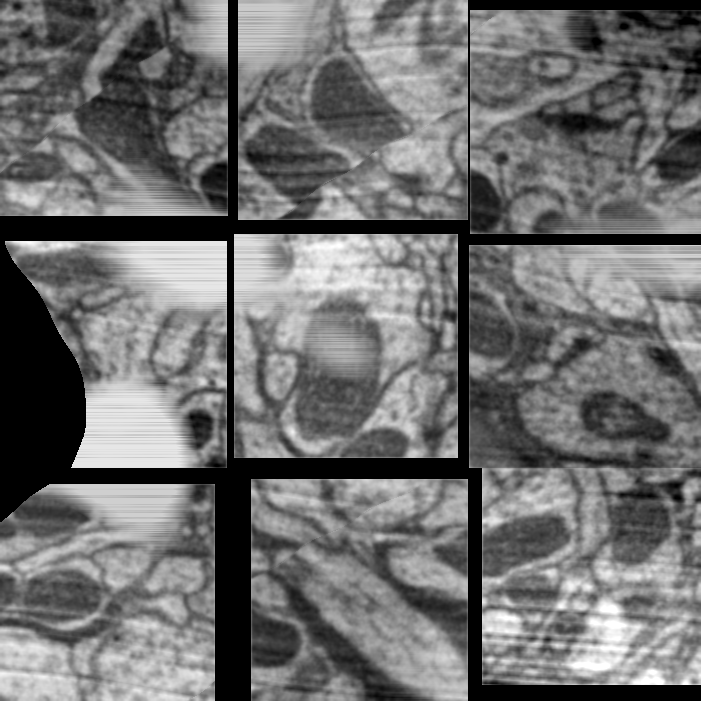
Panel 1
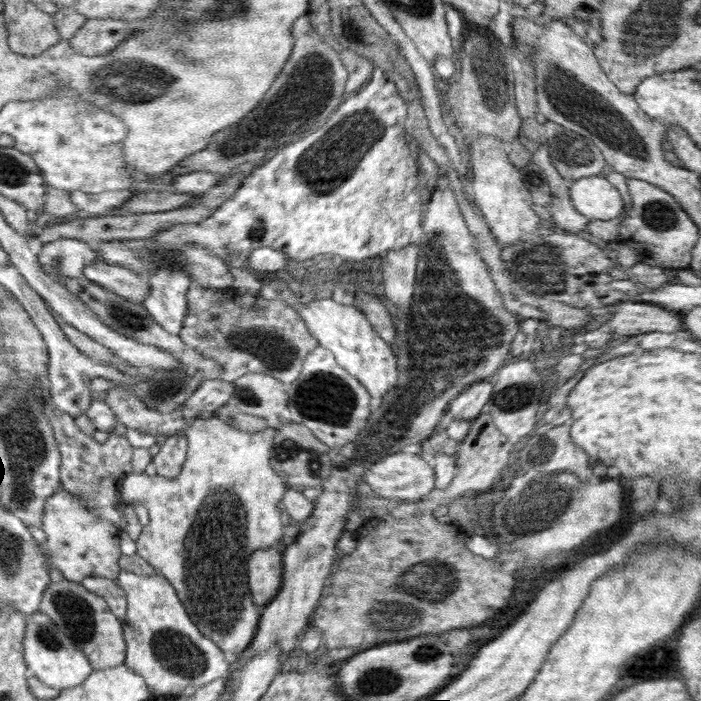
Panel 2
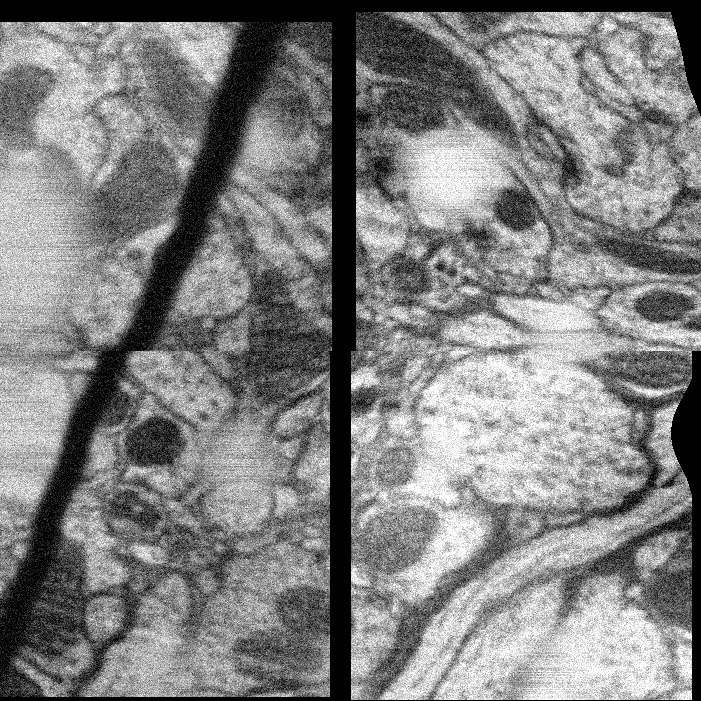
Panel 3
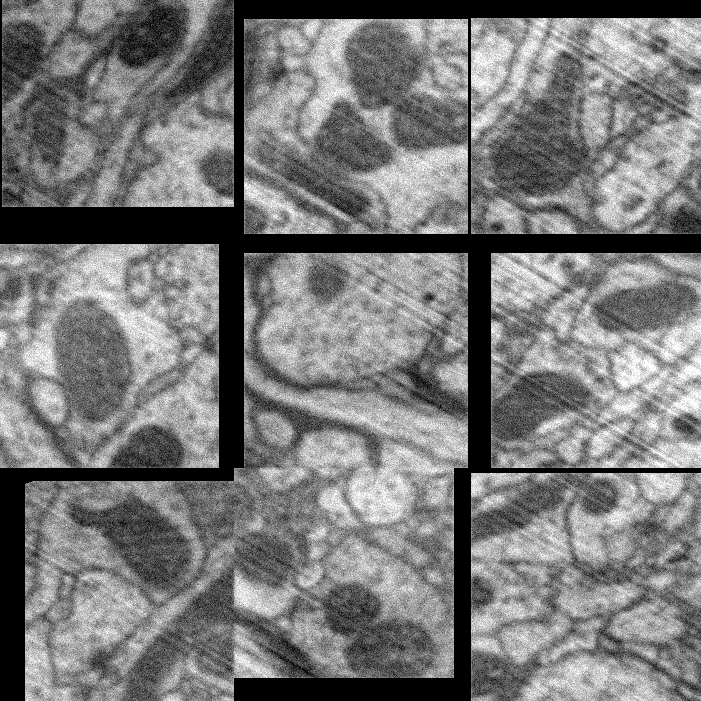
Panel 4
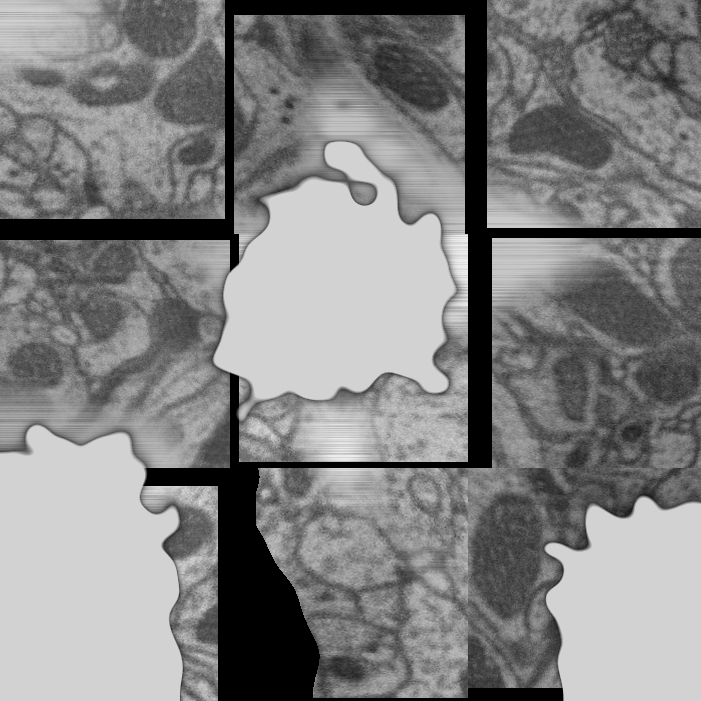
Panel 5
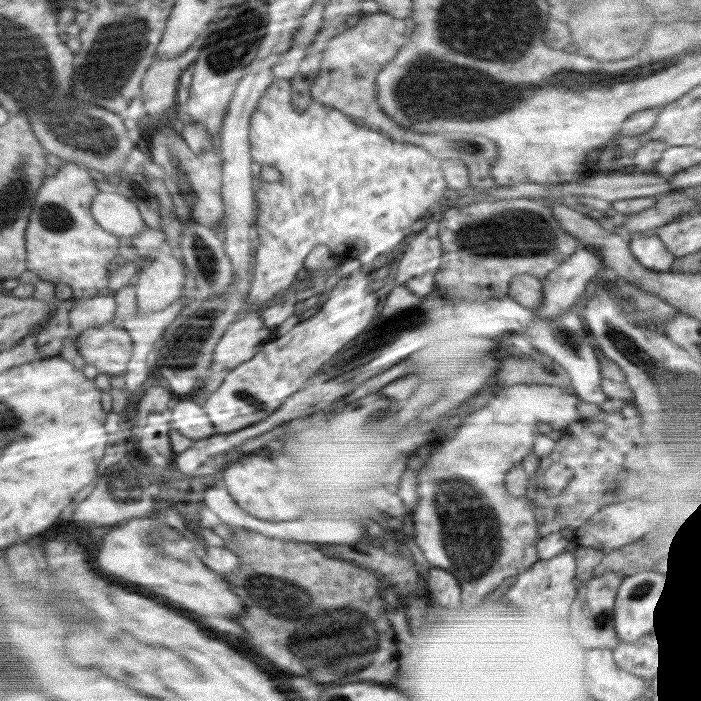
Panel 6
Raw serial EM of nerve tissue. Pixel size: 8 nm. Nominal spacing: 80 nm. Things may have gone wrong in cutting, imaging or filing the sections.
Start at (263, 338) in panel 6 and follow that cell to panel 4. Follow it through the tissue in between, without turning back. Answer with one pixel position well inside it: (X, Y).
(595, 114)

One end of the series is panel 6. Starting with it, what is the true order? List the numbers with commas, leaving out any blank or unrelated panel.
6, 5, 4, 3, 2, 1

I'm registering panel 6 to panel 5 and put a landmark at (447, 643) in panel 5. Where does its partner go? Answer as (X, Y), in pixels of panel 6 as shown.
(542, 599)

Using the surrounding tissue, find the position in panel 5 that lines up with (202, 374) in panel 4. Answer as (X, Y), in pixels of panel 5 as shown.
(424, 601)

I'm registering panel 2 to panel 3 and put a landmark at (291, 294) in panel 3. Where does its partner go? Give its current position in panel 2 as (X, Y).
(449, 249)

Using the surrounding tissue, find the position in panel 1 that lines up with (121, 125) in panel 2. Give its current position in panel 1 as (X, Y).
(455, 147)

